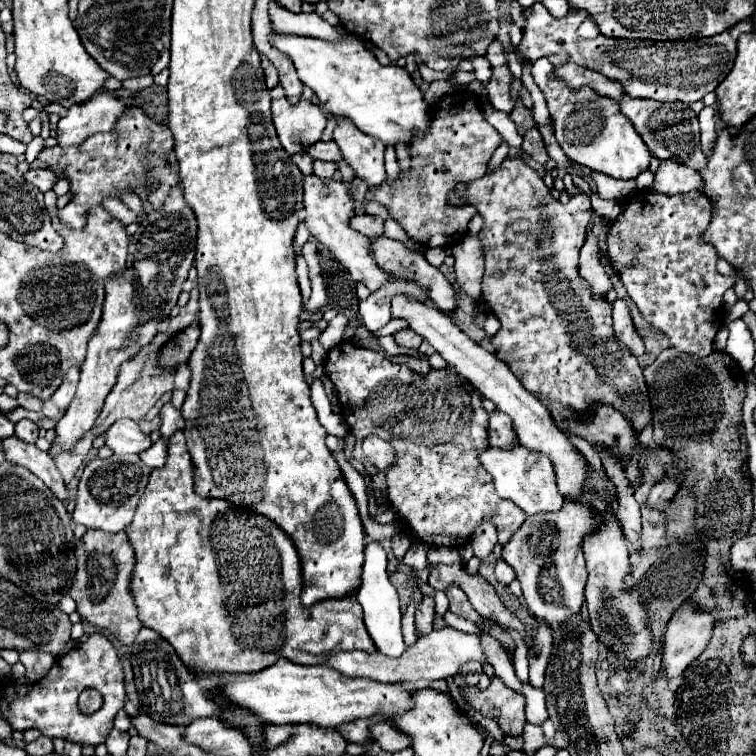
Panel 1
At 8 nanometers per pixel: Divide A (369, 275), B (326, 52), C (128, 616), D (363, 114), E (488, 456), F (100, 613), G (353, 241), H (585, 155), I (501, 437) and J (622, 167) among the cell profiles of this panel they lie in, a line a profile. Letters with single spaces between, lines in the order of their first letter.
A G
B D
C F
E
H J
I

